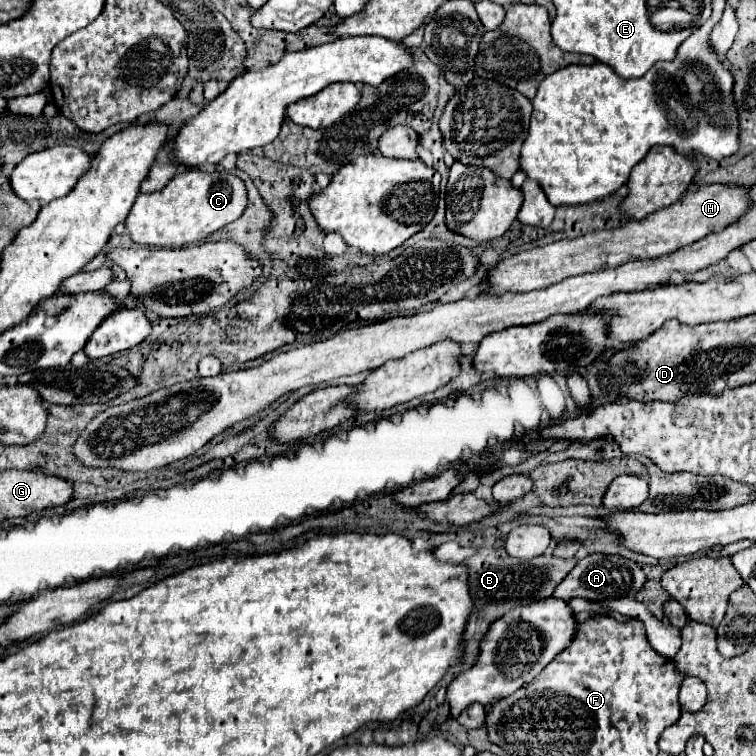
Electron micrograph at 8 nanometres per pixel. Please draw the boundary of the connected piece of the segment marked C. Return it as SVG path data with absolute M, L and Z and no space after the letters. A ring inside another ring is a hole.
M189 169L175 175L161 191L137 195L125 227L137 245L157 247L185 247L189 243L207 239L217 229L235 221L247 205L247 191L239 177L227 171L205 173L201 169Z

